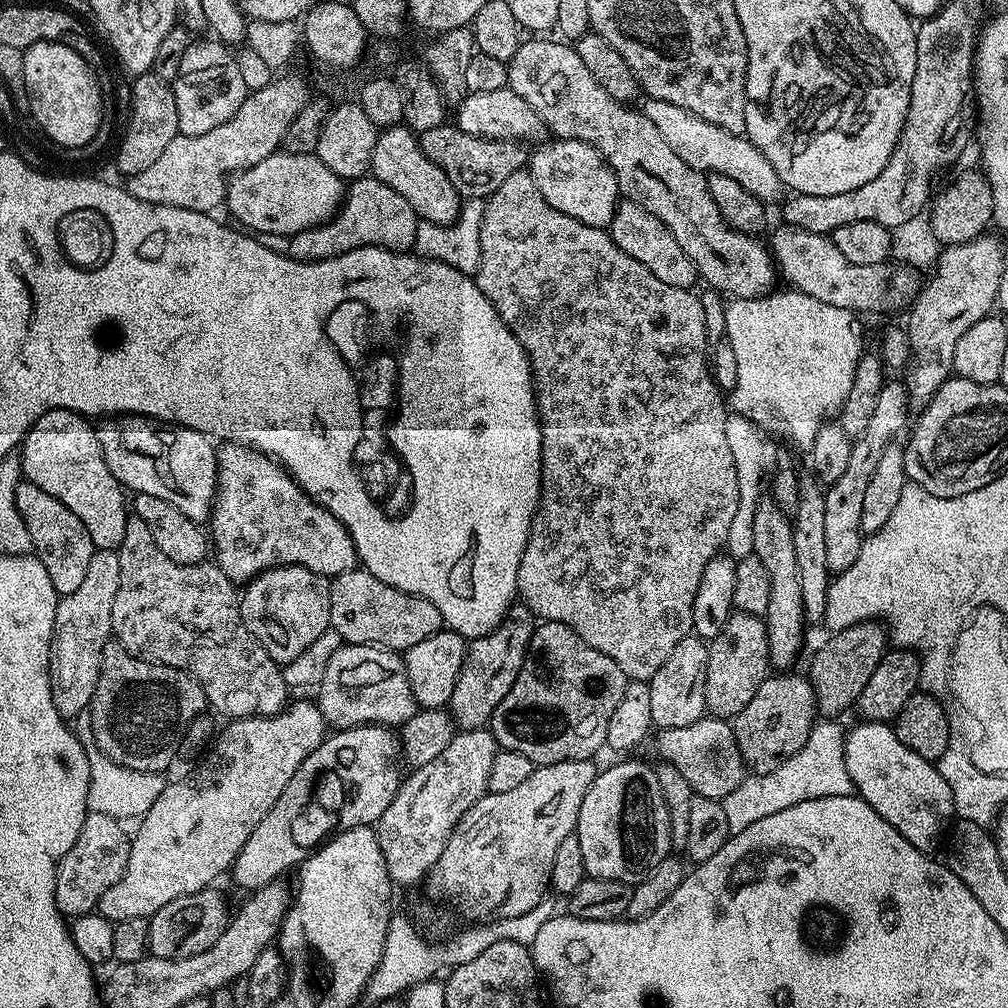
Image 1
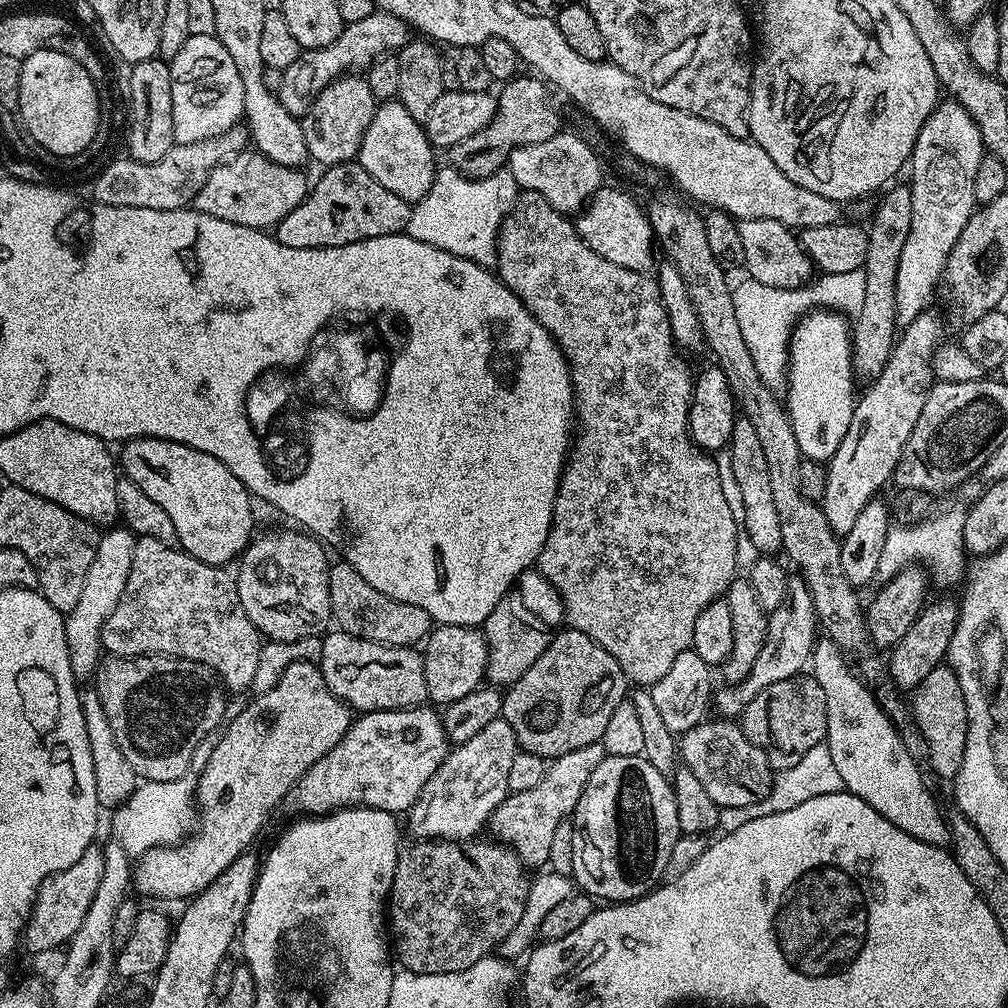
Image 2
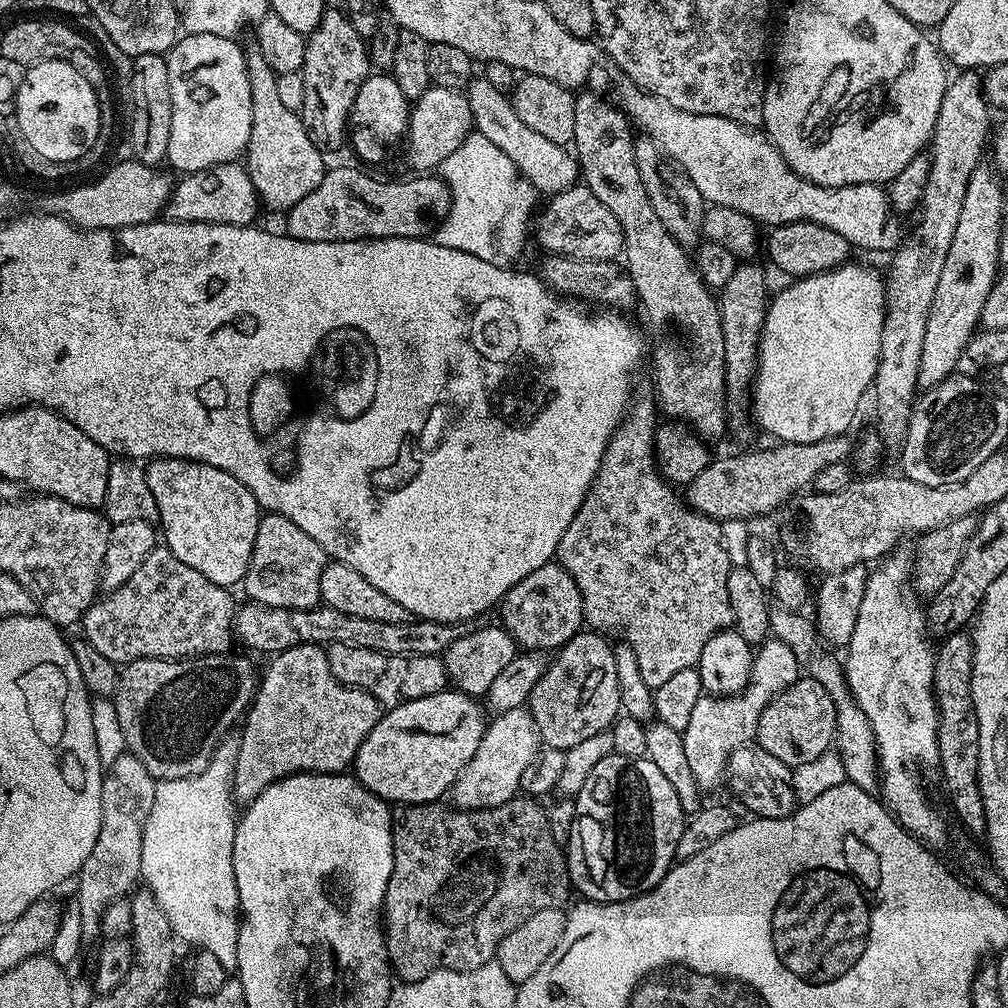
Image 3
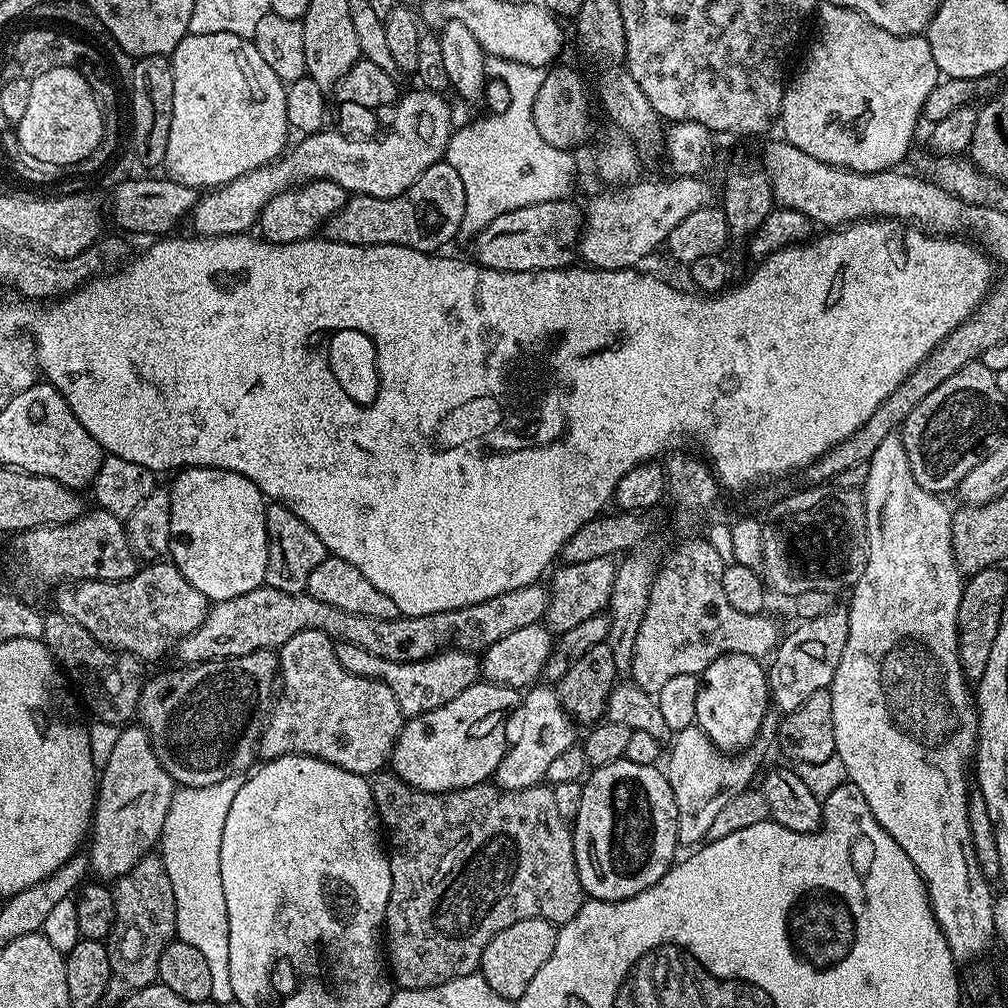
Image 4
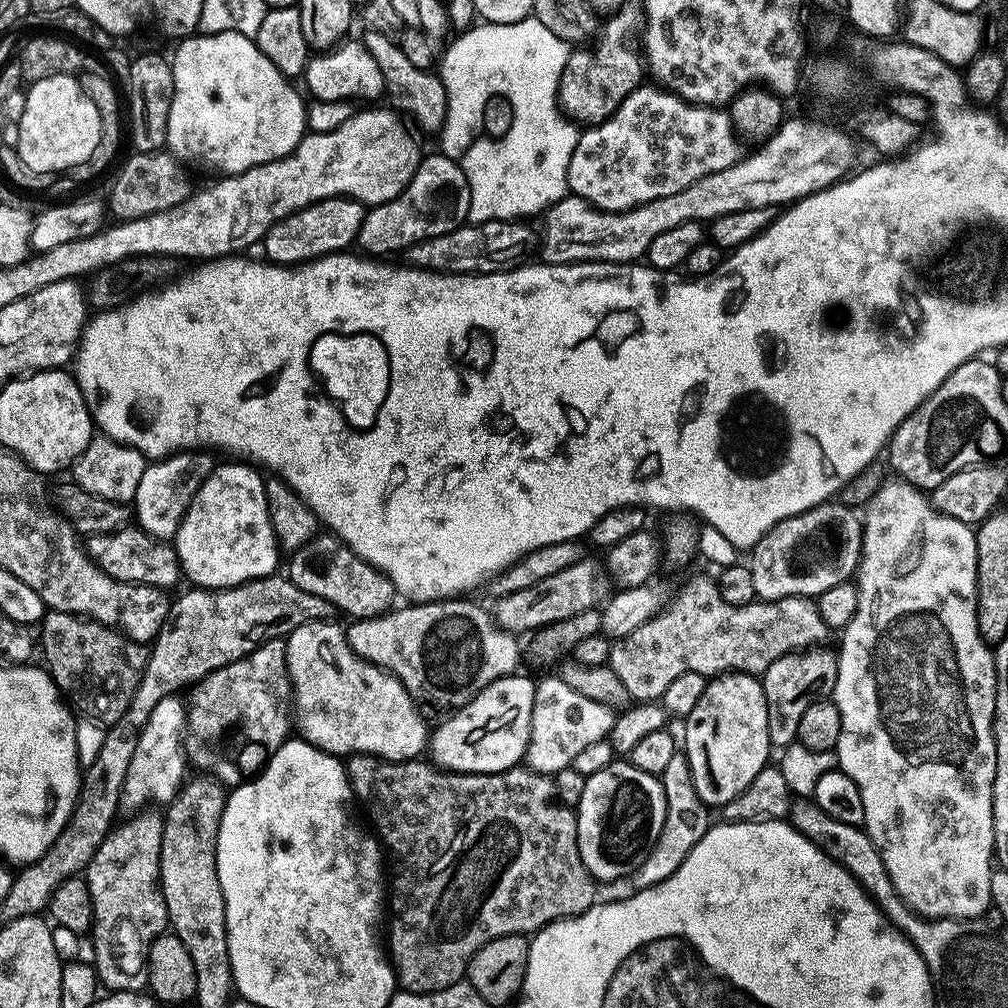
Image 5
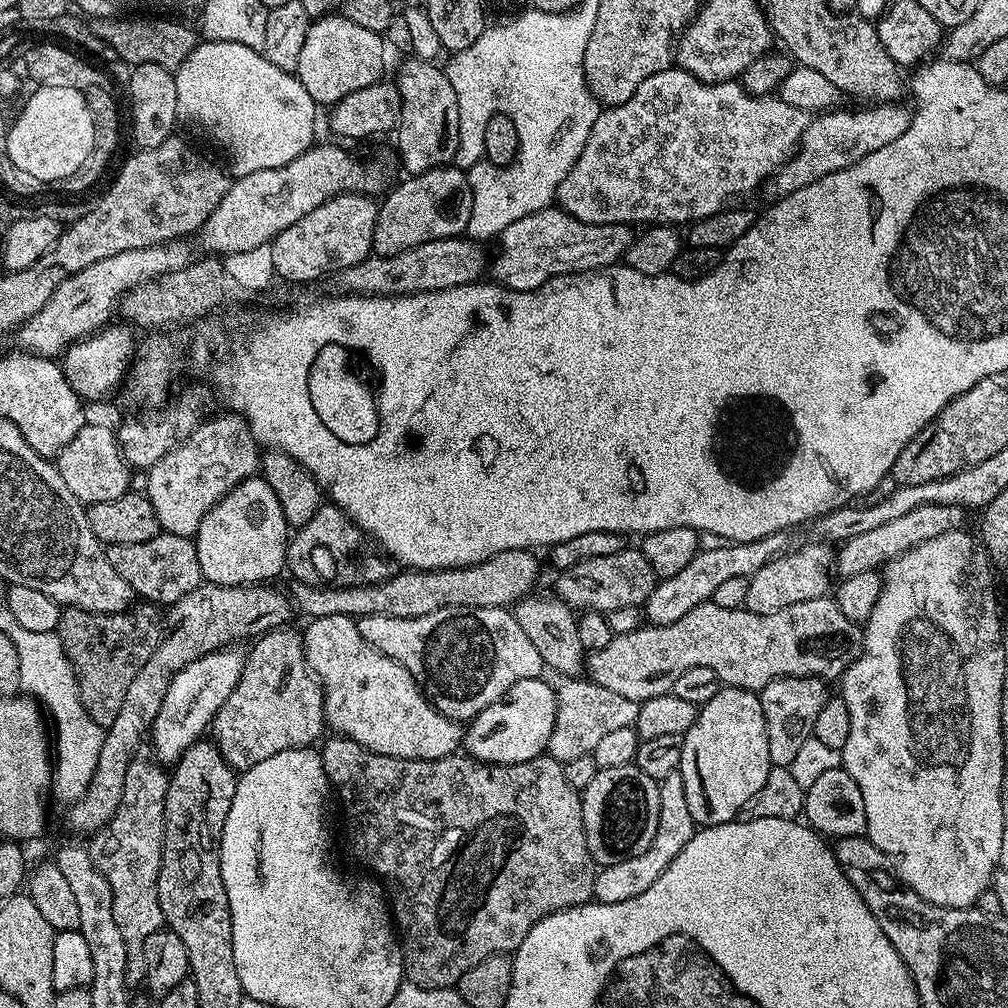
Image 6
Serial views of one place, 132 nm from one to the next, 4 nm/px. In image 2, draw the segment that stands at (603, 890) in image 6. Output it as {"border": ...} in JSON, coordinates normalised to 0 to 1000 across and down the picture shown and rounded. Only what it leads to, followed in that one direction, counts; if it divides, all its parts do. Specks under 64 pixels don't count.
{"border":[[[793,569],[783,570],[780,593],[776,593],[776,597],[772,597],[772,601],[768,601],[768,605],[762,608],[760,633],[756,637],[756,646],[752,649],[752,653],[748,653],[748,661],[744,661],[744,669],[740,669],[740,673],[734,675],[731,679],[722,679],[717,681],[718,683],[711,682],[709,684],[709,709],[714,712],[733,711],[737,707],[739,700],[748,692],[748,688],[760,685],[760,681],[768,681],[768,677],[776,677],[776,673],[795,670],[803,662],[806,653],[806,640],[810,638],[811,634],[812,616],[808,605],[808,593],[804,593],[804,585]]]}

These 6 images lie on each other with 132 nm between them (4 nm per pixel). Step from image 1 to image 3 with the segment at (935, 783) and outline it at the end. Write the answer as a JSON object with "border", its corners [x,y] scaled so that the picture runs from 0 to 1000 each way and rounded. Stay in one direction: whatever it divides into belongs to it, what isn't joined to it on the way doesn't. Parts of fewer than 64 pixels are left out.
{"border":[[[767,602],[766,612],[764,613],[765,630],[769,634],[780,637],[780,641],[784,641],[784,645],[788,645],[797,666],[805,674],[815,680],[819,684],[819,688],[823,688],[823,692],[829,701],[827,742],[835,752],[835,760],[841,769],[840,777],[849,778],[855,784],[868,787],[871,782],[871,755],[869,753],[867,724],[863,720],[859,708],[855,708],[855,704],[843,688],[834,656],[828,655],[820,647],[822,644],[815,638],[813,628],[810,626],[809,618],[805,614],[797,615],[796,612],[797,610],[786,607],[782,603]]]}

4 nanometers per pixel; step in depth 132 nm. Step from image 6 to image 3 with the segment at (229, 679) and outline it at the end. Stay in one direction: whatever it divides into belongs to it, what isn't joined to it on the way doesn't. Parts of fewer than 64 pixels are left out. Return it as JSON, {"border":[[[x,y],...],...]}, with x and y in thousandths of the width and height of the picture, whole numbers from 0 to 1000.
{"border":[[[130,748],[118,750],[106,759],[101,780],[101,823],[97,835],[93,835],[93,843],[89,843],[89,851],[85,851],[73,873],[73,891],[81,905],[84,934],[90,935],[99,929],[101,903],[105,903],[109,895],[124,892],[140,872],[142,821],[153,798],[155,778],[149,764]]]}

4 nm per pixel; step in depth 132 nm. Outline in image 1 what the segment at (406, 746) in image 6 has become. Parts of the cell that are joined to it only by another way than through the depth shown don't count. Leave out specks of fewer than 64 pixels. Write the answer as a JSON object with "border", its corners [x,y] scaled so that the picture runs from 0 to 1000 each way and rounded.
{"border":[[[291,693],[285,701],[271,710],[239,710],[227,713],[223,717],[226,719],[222,723],[220,721],[217,723],[208,745],[197,755],[199,758],[188,770],[183,770],[180,774],[173,775],[172,778],[171,775],[164,777],[163,783],[156,792],[156,799],[163,800],[163,806],[158,806],[158,804],[147,806],[134,818],[136,819],[135,829],[133,825],[129,833],[131,842],[129,843],[129,851],[125,855],[125,863],[121,867],[121,871],[117,871],[117,875],[113,875],[113,879],[109,879],[109,883],[105,883],[105,887],[101,887],[97,898],[100,909],[104,909],[105,912],[112,915],[125,911],[152,909],[154,905],[161,903],[161,899],[165,899],[165,895],[173,895],[173,891],[188,889],[213,878],[214,872],[221,865],[223,868],[229,862],[230,857],[234,854],[234,848],[238,846],[240,839],[244,839],[244,831],[248,831],[248,827],[252,827],[252,819],[256,819],[256,815],[260,815],[260,812],[264,812],[264,808],[268,808],[268,800],[272,800],[272,796],[276,796],[276,792],[280,792],[280,784],[284,784],[284,776],[288,776],[288,772],[292,772],[292,764],[296,764],[296,760],[300,760],[300,756],[304,752],[308,752],[308,748],[312,748],[312,744],[315,744],[315,740],[321,735],[323,719],[321,709],[317,707],[316,697],[310,695],[309,698],[306,694],[293,694]]]}

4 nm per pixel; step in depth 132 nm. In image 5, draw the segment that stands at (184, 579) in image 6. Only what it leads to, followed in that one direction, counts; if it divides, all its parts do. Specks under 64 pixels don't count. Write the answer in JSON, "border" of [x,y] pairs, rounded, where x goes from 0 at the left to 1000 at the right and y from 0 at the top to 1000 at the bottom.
{"border":[[[124,522],[116,528],[88,532],[85,536],[85,547],[102,567],[109,569],[109,573],[120,575],[126,579],[151,579],[154,583],[171,585],[175,579],[175,574],[180,574],[181,571],[179,555],[175,552],[174,543],[162,536],[152,536],[137,522]]]}

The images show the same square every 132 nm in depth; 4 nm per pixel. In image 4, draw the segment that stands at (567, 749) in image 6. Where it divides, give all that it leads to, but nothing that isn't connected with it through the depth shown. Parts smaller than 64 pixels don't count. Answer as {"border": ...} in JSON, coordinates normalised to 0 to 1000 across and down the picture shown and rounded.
{"border":[[[536,681],[525,682],[519,688],[514,713],[510,718],[510,729],[504,743],[500,745],[498,756],[494,756],[492,761],[490,777],[493,782],[500,782],[503,786],[533,781],[540,774],[542,764],[546,762],[550,752],[554,752],[554,748],[560,747],[572,737],[572,719],[568,711],[560,705],[555,686],[548,681],[534,682]]]}

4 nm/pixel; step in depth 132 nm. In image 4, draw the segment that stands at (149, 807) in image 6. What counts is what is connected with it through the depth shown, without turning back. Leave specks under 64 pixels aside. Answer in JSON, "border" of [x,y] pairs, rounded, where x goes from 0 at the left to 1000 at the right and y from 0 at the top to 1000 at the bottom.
{"border":[[[155,847],[142,849],[128,865],[114,870],[110,883],[115,914],[105,934],[111,965],[107,980],[103,983],[102,995],[115,998],[146,976],[156,975],[157,950],[161,950],[161,942],[175,929],[175,903],[165,859]]]}

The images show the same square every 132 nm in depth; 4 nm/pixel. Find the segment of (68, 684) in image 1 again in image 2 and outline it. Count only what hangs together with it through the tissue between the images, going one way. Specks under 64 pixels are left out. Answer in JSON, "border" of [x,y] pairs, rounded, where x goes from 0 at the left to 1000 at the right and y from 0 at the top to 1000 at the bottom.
{"border":[[[111,522],[100,531],[97,546],[93,550],[93,558],[89,558],[89,565],[85,569],[85,581],[81,581],[81,593],[77,593],[77,601],[69,605],[63,612],[65,633],[69,645],[69,661],[73,665],[76,676],[94,672],[96,663],[101,658],[103,638],[101,625],[105,613],[113,609],[121,589],[125,585],[125,573],[129,569],[129,562],[133,558],[133,542],[136,531],[122,522]]]}

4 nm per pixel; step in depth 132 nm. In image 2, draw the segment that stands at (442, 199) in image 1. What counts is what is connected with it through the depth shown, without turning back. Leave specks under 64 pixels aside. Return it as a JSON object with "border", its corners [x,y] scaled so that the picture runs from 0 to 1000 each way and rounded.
{"border":[[[396,98],[374,102],[371,117],[367,125],[363,125],[363,137],[359,137],[355,156],[355,161],[363,173],[371,177],[371,181],[379,181],[379,185],[395,192],[395,196],[406,200],[417,199],[431,184],[435,170],[432,154],[434,152],[425,139],[422,124],[411,118]]]}

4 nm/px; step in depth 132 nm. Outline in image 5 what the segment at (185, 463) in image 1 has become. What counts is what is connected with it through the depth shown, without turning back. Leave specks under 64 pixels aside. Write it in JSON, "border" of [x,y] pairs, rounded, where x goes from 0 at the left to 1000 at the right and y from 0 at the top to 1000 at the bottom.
{"border":[[[230,459],[234,460],[211,463],[210,469],[203,474],[200,482],[196,482],[175,527],[173,543],[175,552],[179,555],[180,568],[184,572],[188,571],[189,578],[195,583],[231,583],[261,571],[271,570],[275,566],[276,541],[266,509],[263,473],[249,459]]]}

